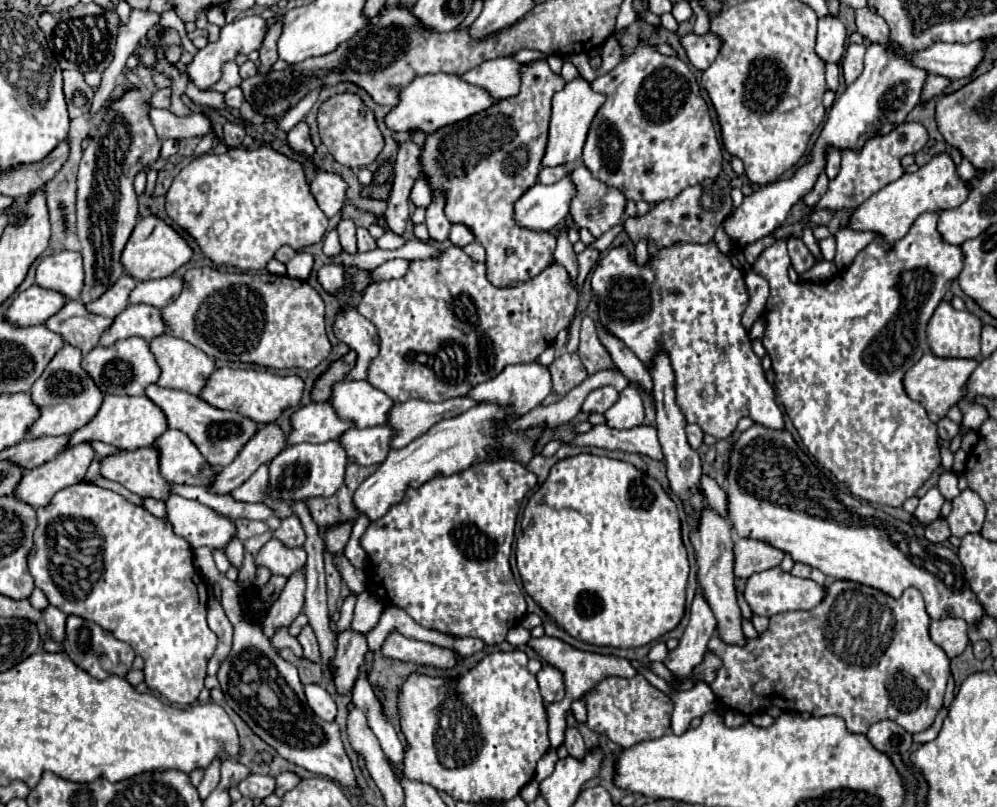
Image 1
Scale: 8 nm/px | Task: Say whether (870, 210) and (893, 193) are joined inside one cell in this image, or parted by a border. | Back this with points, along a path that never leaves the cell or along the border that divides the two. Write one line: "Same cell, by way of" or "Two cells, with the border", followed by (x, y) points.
Same cell, by way of (878, 201)

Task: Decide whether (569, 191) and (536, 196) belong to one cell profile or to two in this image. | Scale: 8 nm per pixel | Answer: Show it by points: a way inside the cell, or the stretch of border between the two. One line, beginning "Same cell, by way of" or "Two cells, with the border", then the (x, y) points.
Same cell, by way of (553, 195)

